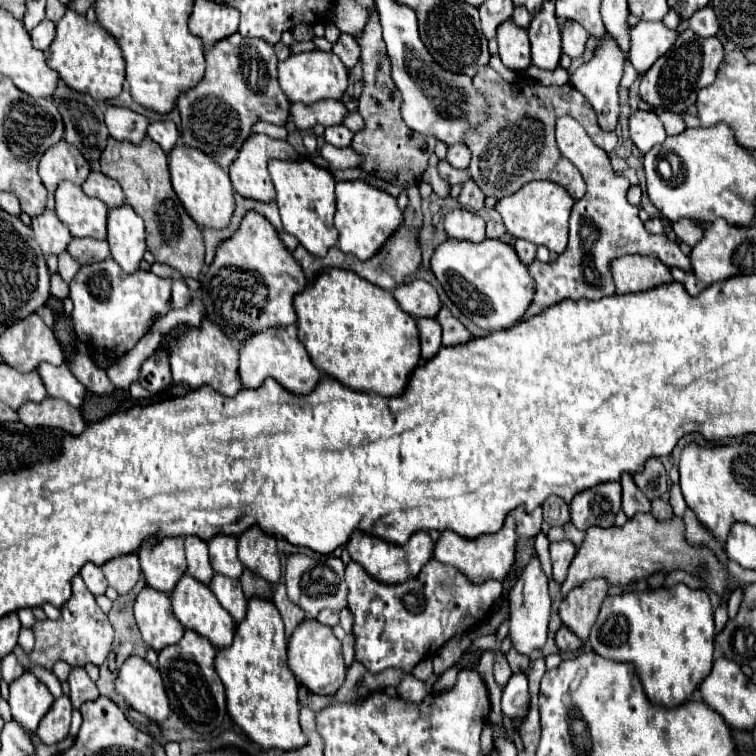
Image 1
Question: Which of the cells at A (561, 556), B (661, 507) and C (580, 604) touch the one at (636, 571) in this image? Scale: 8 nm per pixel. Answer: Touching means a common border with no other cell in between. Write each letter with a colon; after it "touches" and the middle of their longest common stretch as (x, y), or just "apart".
A: touches (569, 565)
B: touches (660, 520)
C: touches (585, 581)

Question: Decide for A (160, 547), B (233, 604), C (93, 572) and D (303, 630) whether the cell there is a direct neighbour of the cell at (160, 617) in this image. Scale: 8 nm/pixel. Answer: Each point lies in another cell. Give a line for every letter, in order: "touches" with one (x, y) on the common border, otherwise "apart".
A: touches (157, 589)
B: apart
C: apart
D: apart

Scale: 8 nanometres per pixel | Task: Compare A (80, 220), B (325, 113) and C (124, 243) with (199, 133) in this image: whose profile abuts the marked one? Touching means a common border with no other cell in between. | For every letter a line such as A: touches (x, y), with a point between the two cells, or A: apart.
A: apart
B: touches (288, 111)
C: apart

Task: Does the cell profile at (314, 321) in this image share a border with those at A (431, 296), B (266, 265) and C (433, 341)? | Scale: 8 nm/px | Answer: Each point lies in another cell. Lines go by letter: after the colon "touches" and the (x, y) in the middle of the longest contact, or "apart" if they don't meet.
A: touches (400, 306)
B: touches (293, 303)
C: touches (418, 339)

